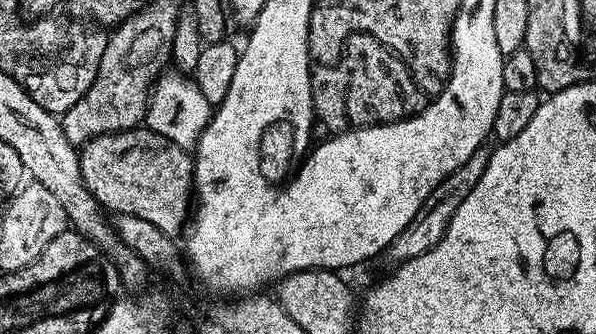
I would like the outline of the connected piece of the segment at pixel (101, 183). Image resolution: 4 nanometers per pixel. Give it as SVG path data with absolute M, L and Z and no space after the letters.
M147 127L103 133L79 150L80 170L96 202L113 214L138 215L169 235L183 230L194 205L194 157Z

